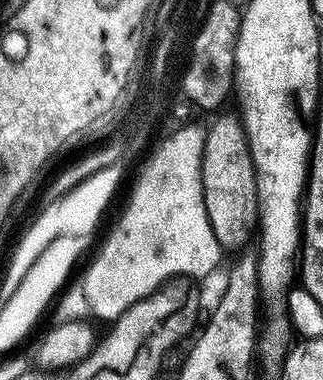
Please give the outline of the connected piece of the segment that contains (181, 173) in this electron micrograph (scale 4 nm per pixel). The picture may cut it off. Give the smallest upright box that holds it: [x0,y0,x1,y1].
[84,124,222,321]

